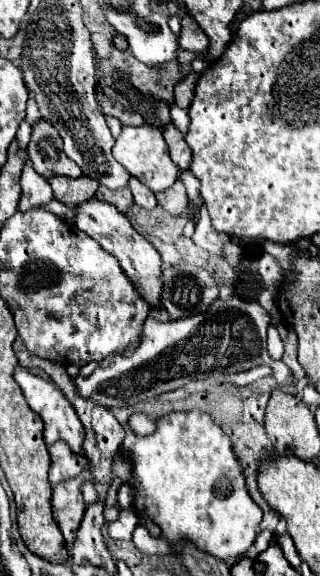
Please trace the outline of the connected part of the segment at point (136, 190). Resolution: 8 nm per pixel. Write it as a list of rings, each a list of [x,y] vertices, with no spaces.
[[[134,177],[130,179],[130,191],[134,195],[134,203],[138,207],[142,207],[142,209],[148,209],[150,211],[150,209],[154,209],[158,205],[154,193],[146,185],[142,185],[138,179],[134,179]]]

